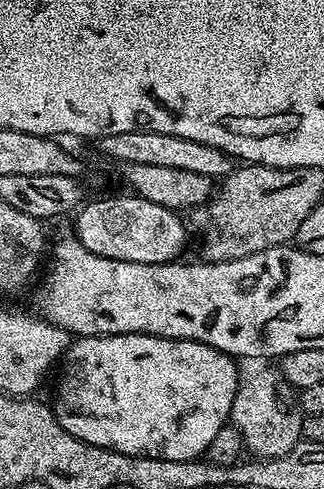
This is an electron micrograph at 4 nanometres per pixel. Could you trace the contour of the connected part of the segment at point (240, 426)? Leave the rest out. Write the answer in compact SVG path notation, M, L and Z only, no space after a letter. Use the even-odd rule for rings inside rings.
M276 367L261 368L237 385L235 402L231 402L229 420L239 430L246 453L262 460L270 460L279 454L287 454L302 437L303 413L292 384L288 384Z

